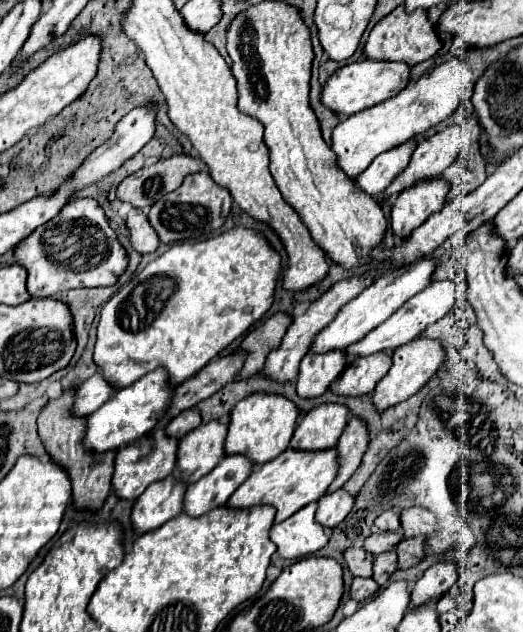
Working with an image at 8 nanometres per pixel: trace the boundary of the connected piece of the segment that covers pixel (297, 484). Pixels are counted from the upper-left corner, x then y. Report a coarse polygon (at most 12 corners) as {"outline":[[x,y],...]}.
{"outline":[[286,448],[260,464],[228,506],[272,504],[276,522],[336,478],[336,448]]}

